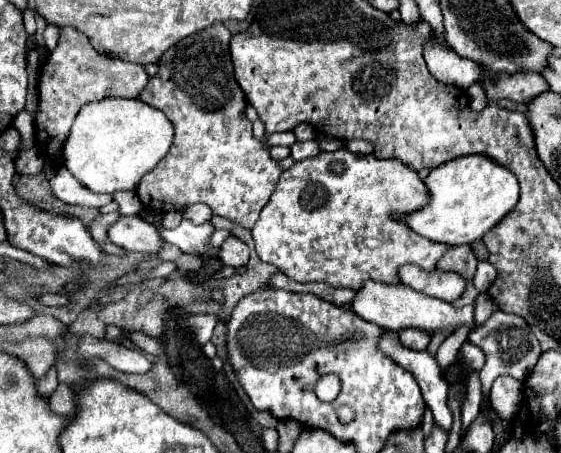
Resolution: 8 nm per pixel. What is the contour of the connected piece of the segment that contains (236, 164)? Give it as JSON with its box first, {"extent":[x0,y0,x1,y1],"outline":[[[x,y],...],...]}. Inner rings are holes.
{"extent":[136,23,282,229],"outline":[[[220,23],[182,39],[162,55],[162,59],[158,61],[160,71],[156,73],[156,77],[150,79],[146,91],[142,91],[138,97],[144,103],[164,111],[164,115],[176,127],[176,139],[170,147],[170,153],[164,155],[154,171],[144,175],[136,189],[144,209],[152,215],[164,215],[180,209],[184,211],[190,205],[204,203],[212,209],[214,215],[226,217],[242,225],[244,229],[252,229],[258,221],[262,207],[268,203],[272,191],[276,189],[282,167],[280,161],[270,157],[270,149],[252,135],[252,123],[244,115],[246,97],[234,79],[234,69],[230,61],[230,39],[230,31]]]}

